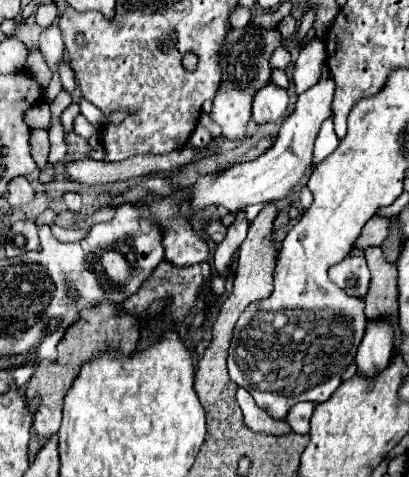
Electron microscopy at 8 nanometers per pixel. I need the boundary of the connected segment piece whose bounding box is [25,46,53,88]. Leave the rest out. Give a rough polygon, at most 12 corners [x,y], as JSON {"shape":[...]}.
{"shape":[[39,46],[29,50],[25,70],[47,88],[53,72]]}

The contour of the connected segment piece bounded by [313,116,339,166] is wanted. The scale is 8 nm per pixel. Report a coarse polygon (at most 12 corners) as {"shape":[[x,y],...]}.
{"shape":[[333,116],[323,122],[315,140],[313,166],[337,150]]}

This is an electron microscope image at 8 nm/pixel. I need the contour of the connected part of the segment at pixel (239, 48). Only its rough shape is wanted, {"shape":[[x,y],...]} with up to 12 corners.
{"shape":[[231,28],[211,120],[241,140],[269,82],[277,28]]}

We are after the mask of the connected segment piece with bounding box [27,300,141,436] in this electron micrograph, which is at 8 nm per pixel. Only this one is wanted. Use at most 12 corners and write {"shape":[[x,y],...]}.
{"shape":[[109,300],[85,308],[55,362],[27,384],[33,428],[59,432],[77,368],[103,346],[133,352],[139,318]]}

